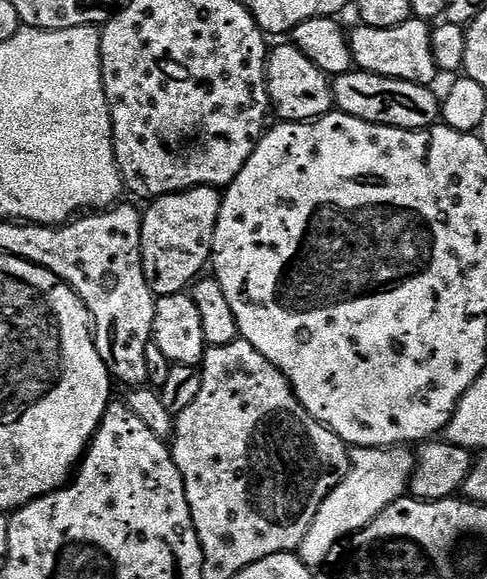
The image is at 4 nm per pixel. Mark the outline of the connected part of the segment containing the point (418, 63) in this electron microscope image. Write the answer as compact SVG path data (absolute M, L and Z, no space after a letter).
M412 19L401 23L401 27L369 27L356 24L356 29L350 30L351 54L355 65L362 72L376 73L382 77L392 77L398 81L408 81L428 87L436 83L435 76L440 76L441 70L435 66L433 43L431 42L432 26L423 19Z

